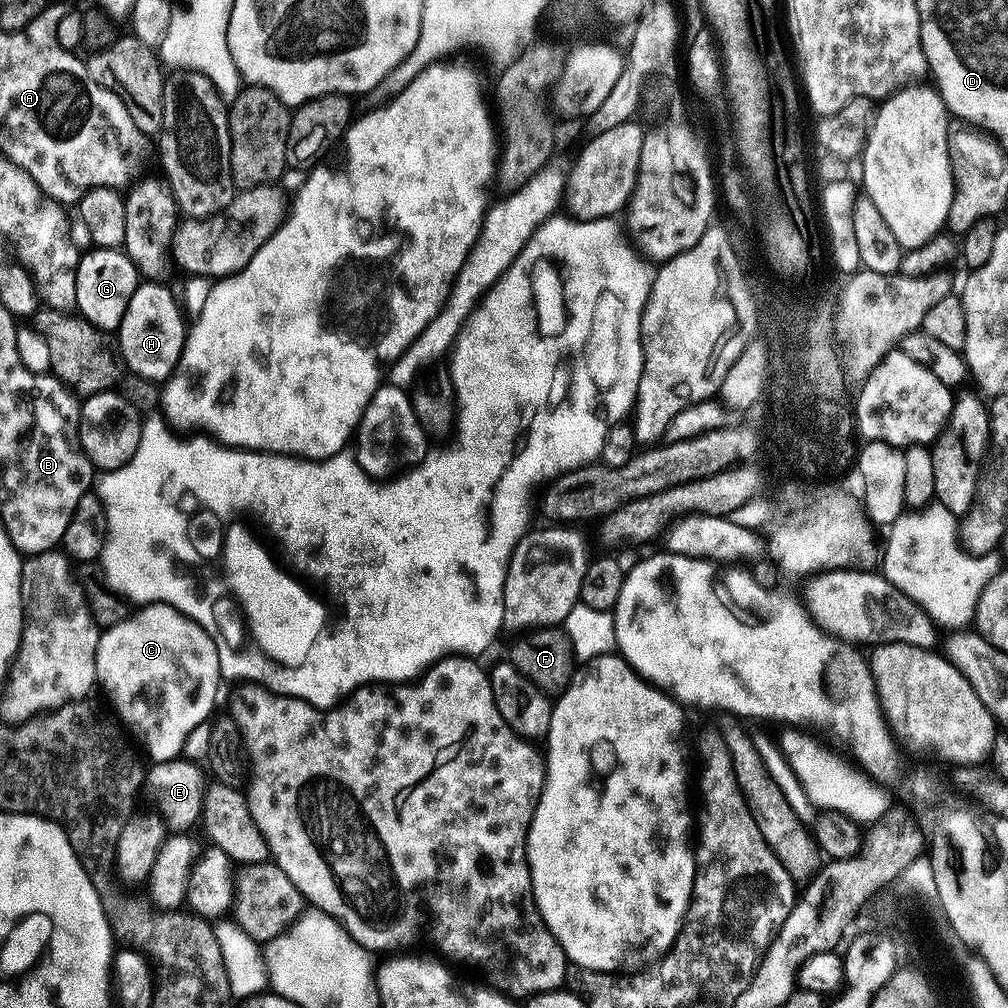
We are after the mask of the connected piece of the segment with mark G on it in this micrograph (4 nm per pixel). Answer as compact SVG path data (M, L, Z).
M93 247L91 251L81 255L76 267L75 311L102 331L112 334L119 329L122 314L126 314L126 306L130 306L130 298L134 298L134 290L142 283L142 277L121 249Z

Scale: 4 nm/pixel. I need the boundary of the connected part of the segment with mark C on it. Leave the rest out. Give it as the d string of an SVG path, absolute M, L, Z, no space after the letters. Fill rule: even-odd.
M145 604L125 616L122 622L101 631L96 655L96 683L101 689L104 687L109 702L116 707L119 723L126 726L138 744L140 739L139 747L148 751L149 761L161 764L177 759L190 730L213 715L212 707L222 683L216 643L197 620L183 616L174 606Z

